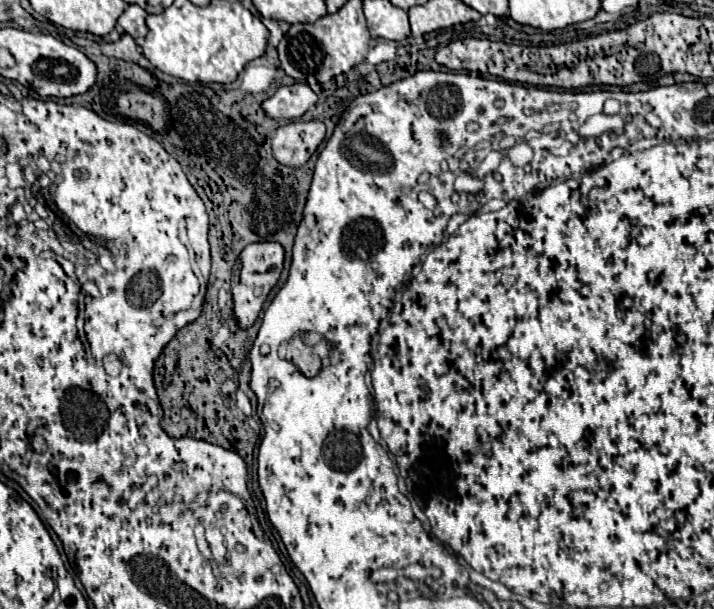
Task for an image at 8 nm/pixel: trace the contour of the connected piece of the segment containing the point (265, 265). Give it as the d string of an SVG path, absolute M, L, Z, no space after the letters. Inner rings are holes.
M256 242L256 244L248 244L240 256L238 262L234 266L234 274L232 274L232 294L234 294L234 314L238 318L238 324L242 328L248 328L254 324L254 320L258 318L270 290L276 286L280 274L284 268L284 248L282 244L276 242Z

